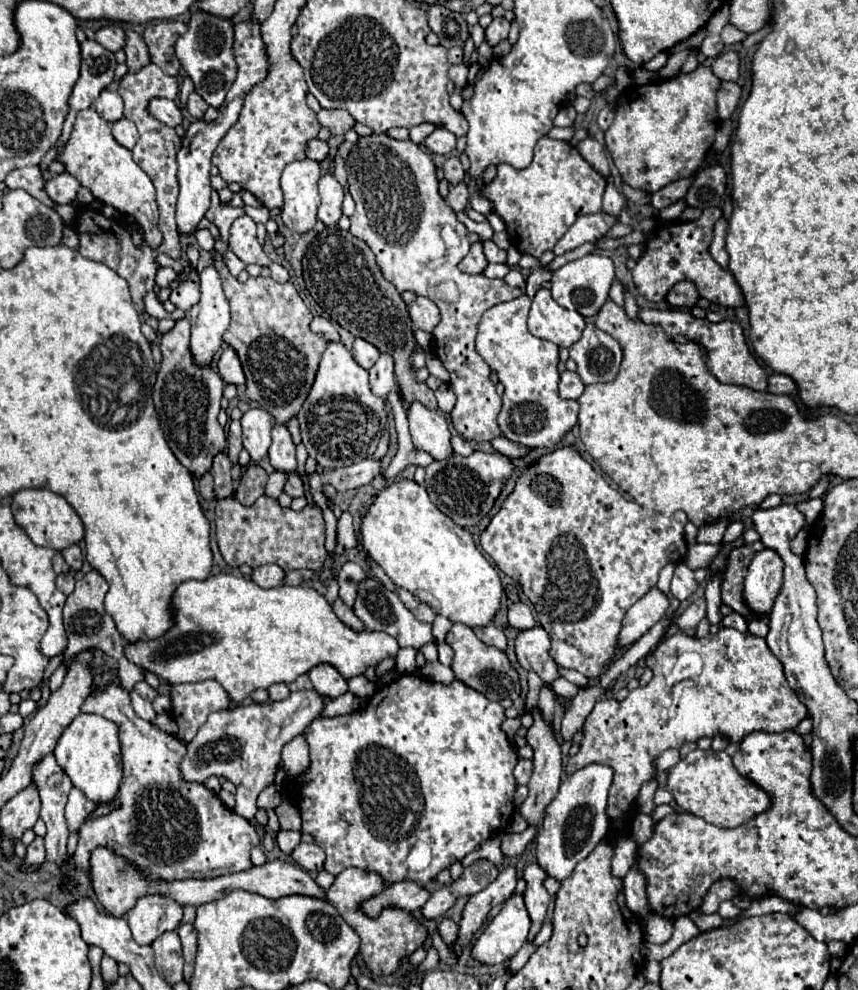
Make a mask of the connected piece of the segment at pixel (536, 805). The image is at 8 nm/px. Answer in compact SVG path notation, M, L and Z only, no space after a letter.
M536 708L532 712L534 716L534 724L532 728L528 728L528 734L526 734L526 740L528 744L532 746L534 750L534 774L528 782L528 798L524 800L524 804L518 808L518 812L522 814L522 818L528 822L528 826L542 826L542 820L544 820L544 810L546 806L552 802L552 798L558 794L558 786L560 786L560 776L562 776L562 754L560 754L560 744L556 742L554 734L552 734L552 728L542 720L542 714L540 710Z

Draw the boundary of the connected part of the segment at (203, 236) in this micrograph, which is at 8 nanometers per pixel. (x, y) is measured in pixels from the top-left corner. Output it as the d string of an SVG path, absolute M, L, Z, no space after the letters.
M198 230L198 232L196 232L196 242L198 242L198 246L200 246L202 250L206 250L206 252L210 252L210 250L214 248L214 238L212 238L212 234L210 234L208 230Z

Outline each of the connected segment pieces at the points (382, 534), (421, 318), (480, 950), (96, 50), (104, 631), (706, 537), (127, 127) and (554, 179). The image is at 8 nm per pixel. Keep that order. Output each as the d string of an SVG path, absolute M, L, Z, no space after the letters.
M414 480L392 482L374 496L374 502L362 516L360 536L364 550L384 568L386 576L396 586L412 592L418 600L434 606L434 614L446 616L450 622L460 622L468 628L488 626L496 616L502 600L502 584L498 572L476 548L472 534L442 514L428 498L426 488L418 486Z
M418 296L410 306L408 306L410 318L414 322L416 328L424 330L424 332L432 332L436 328L436 324L440 322L440 310L438 306L424 296Z
M510 896L502 910L488 922L472 946L472 956L480 964L500 964L510 960L526 942L530 916L522 896Z
M86 40L80 46L82 46L82 70L70 96L70 112L66 116L60 142L50 148L41 160L40 165L43 167L47 167L56 159L58 146L70 138L76 114L84 108L90 108L98 98L98 94L114 80L116 68L114 54L104 46L100 46L96 40Z
M90 570L80 582L76 582L76 590L68 596L66 606L64 606L64 626L66 626L66 636L68 636L68 648L64 650L64 658L76 656L78 652L84 652L86 648L100 648L104 654L118 660L120 684L124 686L124 690L132 692L134 684L138 680L144 680L144 676L142 676L142 670L124 656L122 636L118 634L110 614L104 610L106 592L108 592L108 582L96 570Z
M722 518L718 520L716 524L706 524L706 526L700 526L698 530L698 542L710 542L710 544L720 544L722 536L724 536L724 530L728 526L728 520Z
M122 118L122 120L118 120L118 122L112 124L112 134L114 134L116 142L122 144L124 148L128 148L128 150L132 150L134 144L138 142L138 130L136 130L136 126L134 126L134 122L130 122L126 118Z
M544 136L538 140L538 144L534 148L534 160L528 168L514 170L508 164L498 164L496 170L498 170L496 178L490 184L484 184L480 194L492 202L494 212L506 224L512 246L522 254L530 254L530 256L540 258L546 250L554 250L556 242L576 222L578 216L602 212L602 194L606 188L606 180L592 166L588 166L588 162L580 156L580 152L570 142Z

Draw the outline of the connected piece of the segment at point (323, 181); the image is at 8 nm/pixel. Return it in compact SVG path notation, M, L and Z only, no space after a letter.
M326 174L320 178L318 188L322 196L322 204L318 208L318 220L322 220L326 226L332 226L342 216L342 198L344 198L342 184L332 174Z

